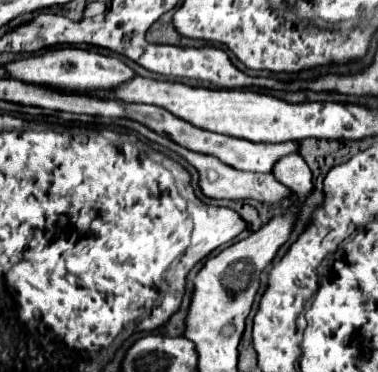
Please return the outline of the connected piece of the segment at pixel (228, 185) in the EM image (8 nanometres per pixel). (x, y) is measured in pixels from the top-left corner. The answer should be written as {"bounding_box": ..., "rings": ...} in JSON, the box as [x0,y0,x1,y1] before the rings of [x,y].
{"bounding_box":[118,119,290,205],"rings":[[[120,119],[118,125],[126,127],[126,129],[132,129],[132,131],[138,131],[138,133],[144,135],[148,141],[154,141],[154,143],[158,143],[158,145],[162,145],[162,147],[174,151],[174,153],[178,153],[180,157],[184,157],[184,159],[198,171],[198,185],[200,185],[200,191],[202,191],[202,195],[208,197],[208,199],[230,199],[230,201],[256,199],[256,201],[262,201],[262,203],[266,203],[266,205],[274,205],[274,203],[280,203],[282,199],[286,199],[286,197],[290,195],[290,189],[284,187],[280,181],[276,181],[272,173],[260,175],[260,173],[236,171],[236,169],[232,169],[232,167],[226,167],[222,161],[218,161],[218,159],[212,157],[212,155],[202,155],[202,153],[188,151],[188,149],[184,149],[184,147],[172,143],[170,139],[166,139],[166,137],[162,137],[162,135],[150,131],[148,127],[144,127],[144,125],[136,123],[136,121],[130,121],[130,119],[126,119],[126,121]]]}

